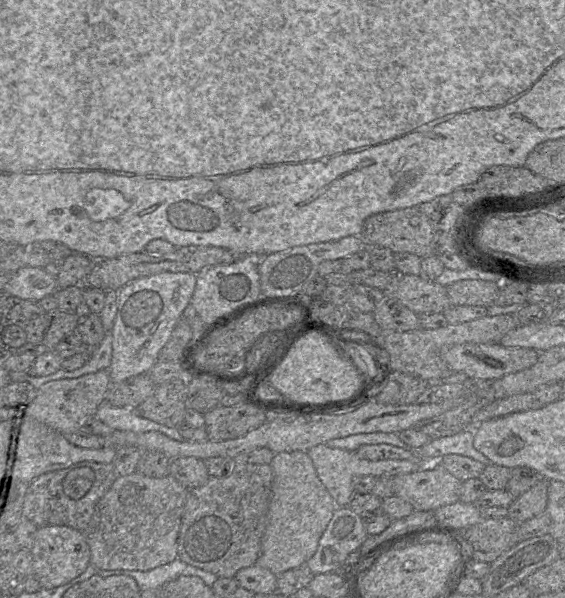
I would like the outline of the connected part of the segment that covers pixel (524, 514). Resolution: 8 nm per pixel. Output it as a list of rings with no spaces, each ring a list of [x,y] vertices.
[[[540,479],[537,484],[514,499],[507,507],[508,516],[517,523],[523,523],[546,511],[548,501],[548,480]]]

